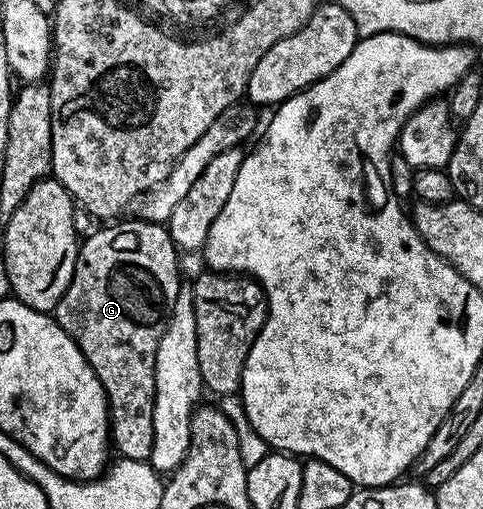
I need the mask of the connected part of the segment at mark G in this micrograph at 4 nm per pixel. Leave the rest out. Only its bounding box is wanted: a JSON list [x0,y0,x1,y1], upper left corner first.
[54,217,180,463]

